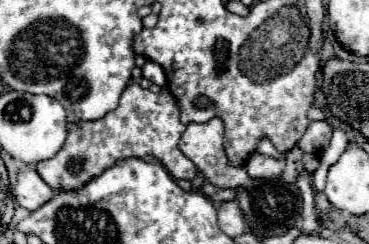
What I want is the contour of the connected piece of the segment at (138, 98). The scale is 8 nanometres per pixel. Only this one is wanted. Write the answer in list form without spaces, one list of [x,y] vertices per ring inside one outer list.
[[[134,82],[124,90],[118,108],[108,112],[104,118],[68,124],[68,138],[62,150],[54,158],[38,162],[36,170],[52,190],[74,190],[84,186],[92,176],[100,174],[116,160],[154,156],[170,172],[170,176],[192,180],[196,176],[196,166],[178,148],[178,140],[184,130],[186,124],[180,122],[180,110],[168,86],[154,94]]]

